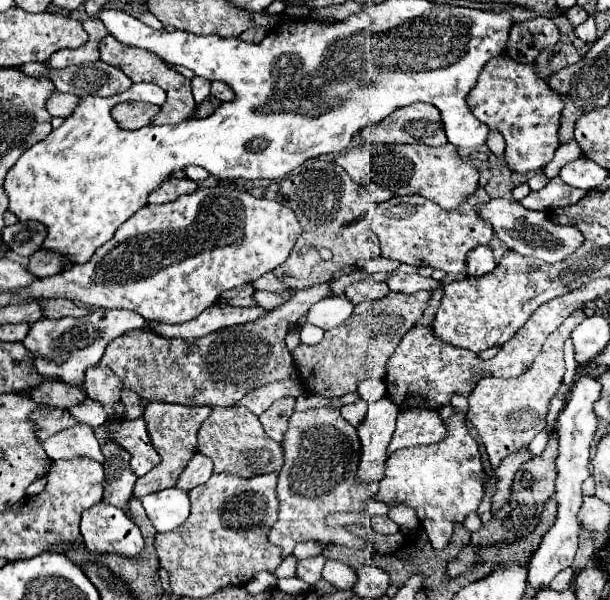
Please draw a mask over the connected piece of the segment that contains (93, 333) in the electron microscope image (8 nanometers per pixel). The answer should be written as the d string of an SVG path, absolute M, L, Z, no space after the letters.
M98 308L90 316L84 318L60 318L60 320L40 320L30 324L28 336L22 340L24 348L34 354L34 370L48 378L60 378L68 386L76 386L84 390L84 372L98 364L104 356L104 348L110 340L122 336L124 332L146 326L144 318L136 312L128 312L122 308Z

